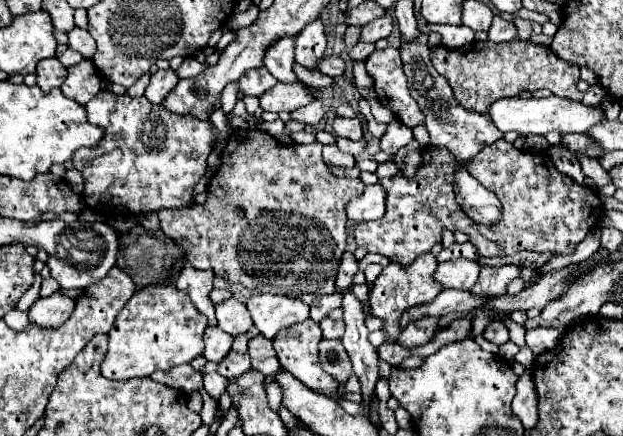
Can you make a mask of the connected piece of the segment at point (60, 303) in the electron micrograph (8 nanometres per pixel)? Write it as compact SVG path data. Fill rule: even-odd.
M53 293L49 297L41 297L35 301L27 313L29 321L39 325L41 329L55 329L61 327L73 313L75 301L63 293Z

